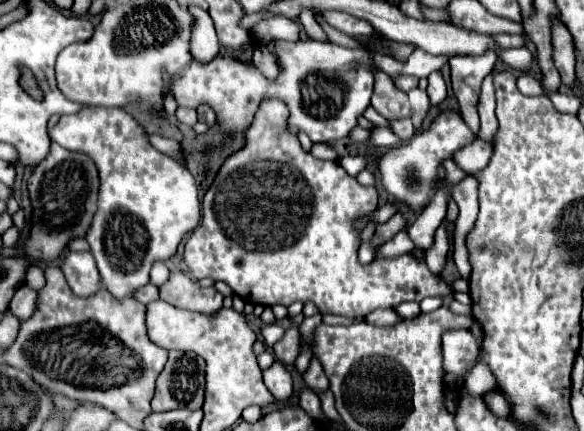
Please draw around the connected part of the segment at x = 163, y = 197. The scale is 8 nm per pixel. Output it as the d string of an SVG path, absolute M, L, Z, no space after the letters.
M83 105L81 111L73 115L63 115L55 129L51 129L51 139L69 151L81 151L93 159L99 171L99 199L97 211L85 235L91 253L97 261L103 283L115 297L129 297L131 291L149 283L149 269L153 261L167 261L181 243L183 235L193 231L201 219L201 207L197 199L197 185L187 167L181 167L167 155L159 153L147 139L145 129L137 119L133 119L123 109Z

